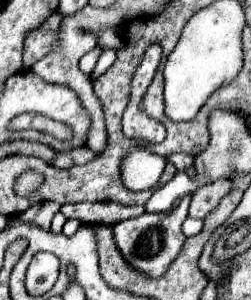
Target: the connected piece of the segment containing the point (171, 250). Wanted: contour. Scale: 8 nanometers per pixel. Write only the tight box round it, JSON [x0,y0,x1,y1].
[112,194,192,280]

